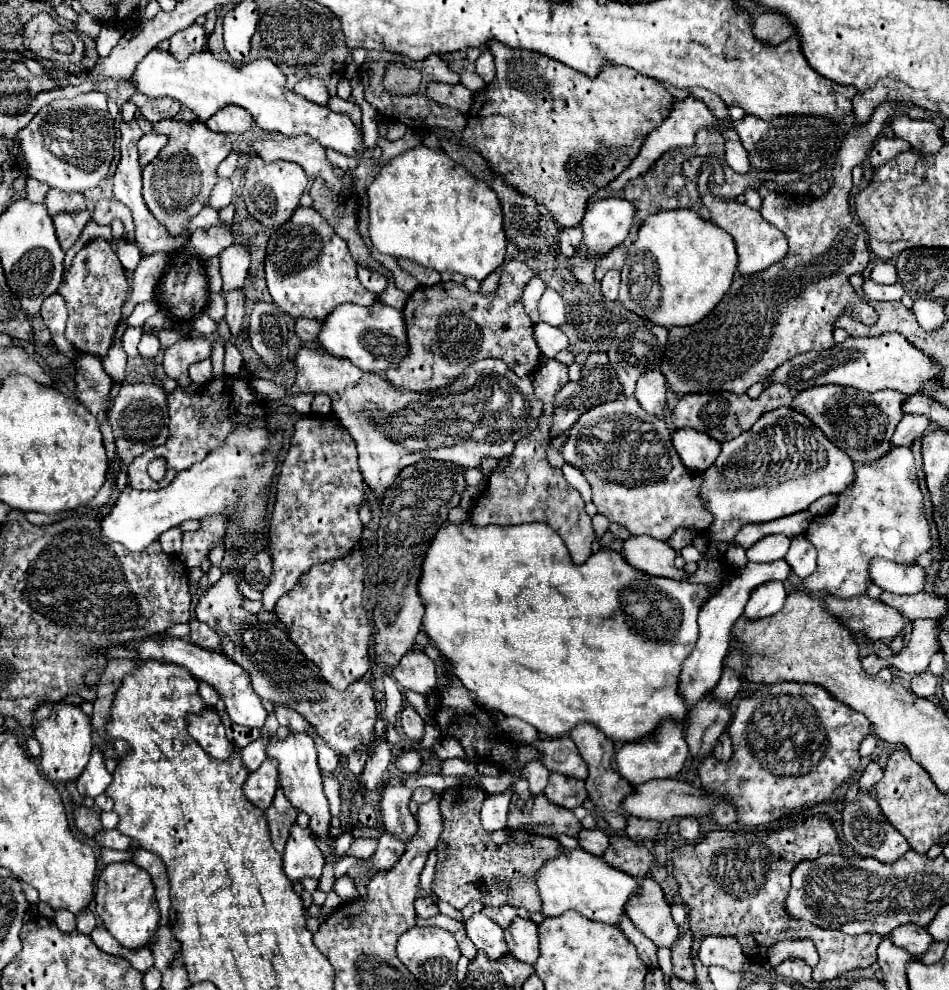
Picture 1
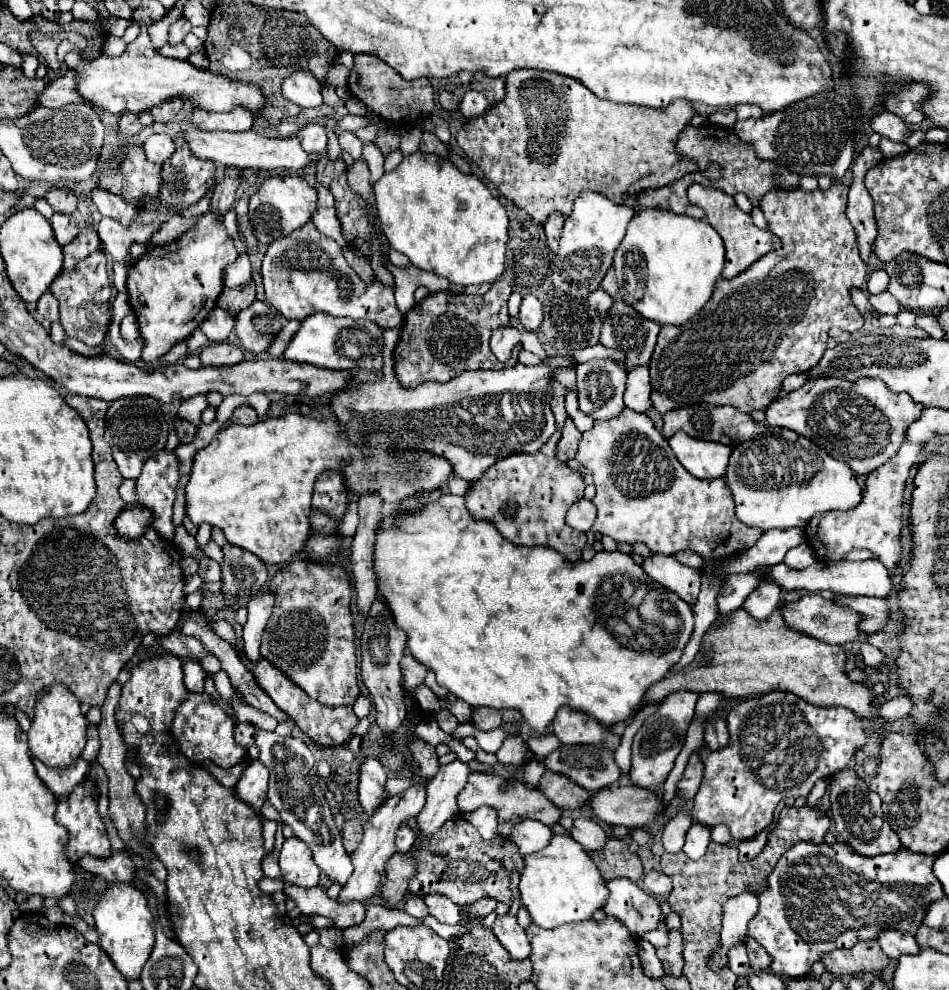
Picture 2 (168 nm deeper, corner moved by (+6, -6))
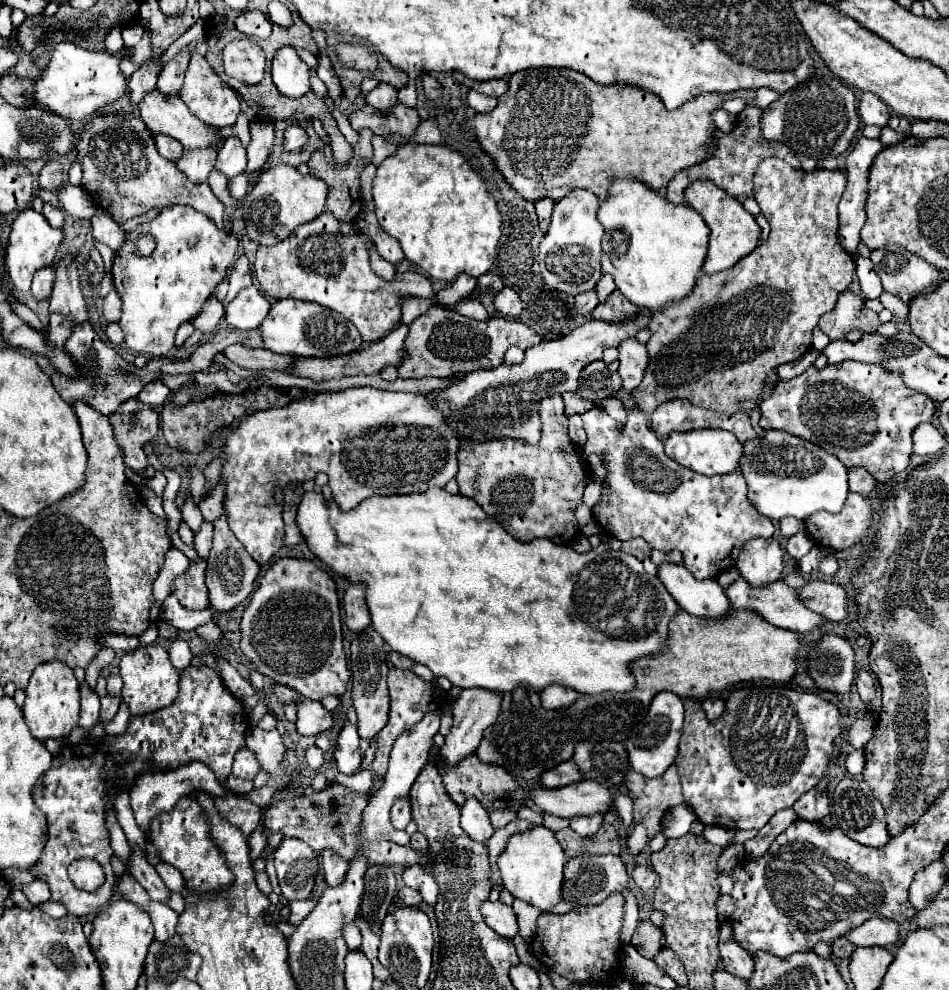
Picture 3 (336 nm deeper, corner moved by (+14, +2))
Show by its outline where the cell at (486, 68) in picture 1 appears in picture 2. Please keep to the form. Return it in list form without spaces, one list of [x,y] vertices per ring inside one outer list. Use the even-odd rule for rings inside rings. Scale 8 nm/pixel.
[[[476,72],[474,76],[476,76],[474,78],[476,82],[472,80],[472,88],[482,92],[490,104],[500,102],[504,98],[504,78],[488,78],[486,74],[480,74],[480,72]],[[478,76],[482,76],[482,78],[478,78]]]

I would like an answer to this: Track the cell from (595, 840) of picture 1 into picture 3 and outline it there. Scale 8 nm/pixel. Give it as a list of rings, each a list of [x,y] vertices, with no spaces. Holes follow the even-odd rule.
[[[592,814],[592,816],[574,816],[570,818],[570,828],[578,832],[580,836],[592,836],[598,832],[604,816],[602,814]]]

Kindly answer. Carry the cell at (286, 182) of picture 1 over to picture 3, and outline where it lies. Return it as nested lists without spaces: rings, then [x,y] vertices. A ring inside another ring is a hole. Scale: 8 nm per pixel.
[[[284,164],[268,168],[260,176],[260,180],[250,188],[250,192],[246,194],[246,198],[242,202],[246,234],[256,244],[274,246],[274,244],[282,242],[300,224],[306,224],[306,222],[314,220],[316,216],[320,216],[324,212],[326,194],[328,194],[326,182],[318,180],[312,174],[302,176],[296,168],[284,166]]]

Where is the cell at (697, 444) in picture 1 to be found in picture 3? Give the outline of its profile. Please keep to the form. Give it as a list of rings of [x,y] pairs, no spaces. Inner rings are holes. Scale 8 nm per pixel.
[[[696,430],[690,434],[670,434],[670,438],[664,440],[664,452],[668,458],[672,458],[684,468],[690,468],[704,476],[714,476],[734,472],[744,454],[744,446],[734,434],[726,430]]]

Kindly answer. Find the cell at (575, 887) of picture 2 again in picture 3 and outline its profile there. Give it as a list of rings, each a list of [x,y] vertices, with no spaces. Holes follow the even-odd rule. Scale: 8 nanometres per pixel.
[[[536,826],[528,832],[520,832],[508,838],[504,852],[498,856],[498,870],[504,880],[504,888],[514,896],[532,906],[538,906],[542,912],[550,910],[562,900],[562,868],[566,864],[566,854],[560,848],[554,832]]]

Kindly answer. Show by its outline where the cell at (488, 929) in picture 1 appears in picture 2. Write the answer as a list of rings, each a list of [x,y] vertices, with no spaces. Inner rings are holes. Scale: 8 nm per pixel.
[[[432,894],[432,896],[426,896],[424,902],[430,908],[430,916],[434,916],[442,924],[458,924],[462,920],[458,906],[450,898],[446,898],[446,896]]]

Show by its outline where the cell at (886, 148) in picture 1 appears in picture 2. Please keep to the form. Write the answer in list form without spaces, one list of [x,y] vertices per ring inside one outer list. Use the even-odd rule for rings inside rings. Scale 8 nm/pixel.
[[[882,138],[880,140],[880,144],[878,144],[878,150],[882,152],[882,156],[884,158],[890,158],[890,156],[898,156],[898,154],[902,154],[902,152],[906,152],[908,150],[908,146],[902,142],[892,142],[892,140],[886,140],[886,138]]]

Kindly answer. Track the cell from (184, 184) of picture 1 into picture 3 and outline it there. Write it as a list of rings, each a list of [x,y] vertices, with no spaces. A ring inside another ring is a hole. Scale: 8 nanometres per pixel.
[[[208,146],[204,150],[184,150],[180,162],[180,170],[192,180],[192,182],[206,182],[210,170],[214,168],[218,148]]]

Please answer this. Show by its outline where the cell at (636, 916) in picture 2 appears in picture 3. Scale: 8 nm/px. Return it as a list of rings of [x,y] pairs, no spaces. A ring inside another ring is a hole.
[[[580,854],[576,858],[570,858],[564,866],[564,900],[572,904],[600,904],[610,894],[622,892],[626,886],[630,886],[628,872],[620,860],[620,856],[614,854]]]

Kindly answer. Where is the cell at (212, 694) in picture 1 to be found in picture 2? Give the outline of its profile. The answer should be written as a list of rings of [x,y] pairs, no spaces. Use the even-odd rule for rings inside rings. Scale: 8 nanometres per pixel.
[[[186,662],[184,664],[184,684],[188,688],[188,692],[196,692],[202,694],[204,692],[204,680],[206,680],[206,672],[200,668],[198,662]]]

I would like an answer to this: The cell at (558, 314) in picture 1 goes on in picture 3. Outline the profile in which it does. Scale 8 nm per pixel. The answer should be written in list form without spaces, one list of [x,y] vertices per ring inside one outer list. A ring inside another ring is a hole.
[[[502,288],[496,296],[494,296],[494,308],[498,314],[508,316],[508,318],[518,318],[520,310],[522,310],[522,300],[520,296],[512,290],[512,288]]]

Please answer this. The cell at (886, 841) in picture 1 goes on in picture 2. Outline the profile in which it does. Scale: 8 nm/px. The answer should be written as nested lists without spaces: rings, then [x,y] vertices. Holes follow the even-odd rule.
[[[846,768],[838,772],[830,782],[830,802],[832,802],[832,816],[836,822],[838,838],[848,844],[856,854],[862,856],[878,856],[878,854],[892,854],[902,848],[900,838],[890,828],[890,824],[884,818],[884,812],[880,808],[880,800],[872,790],[866,786],[866,782],[860,778],[856,768]]]

